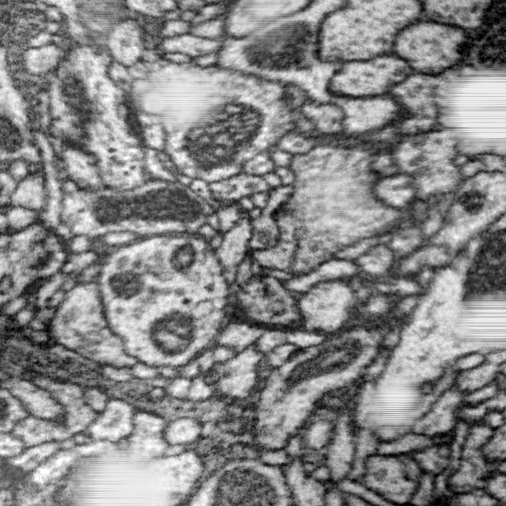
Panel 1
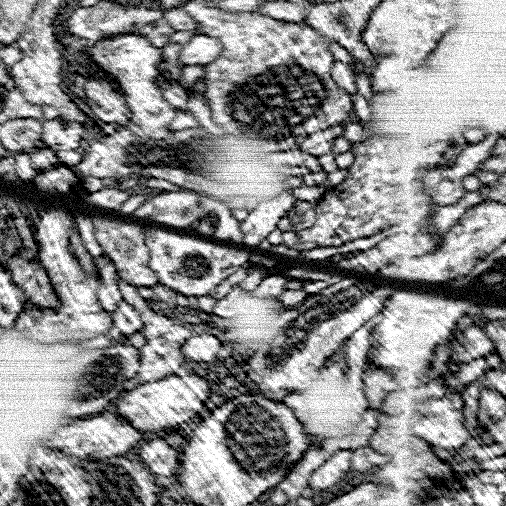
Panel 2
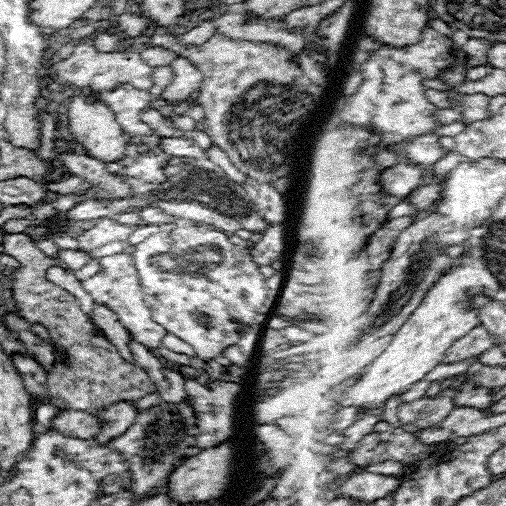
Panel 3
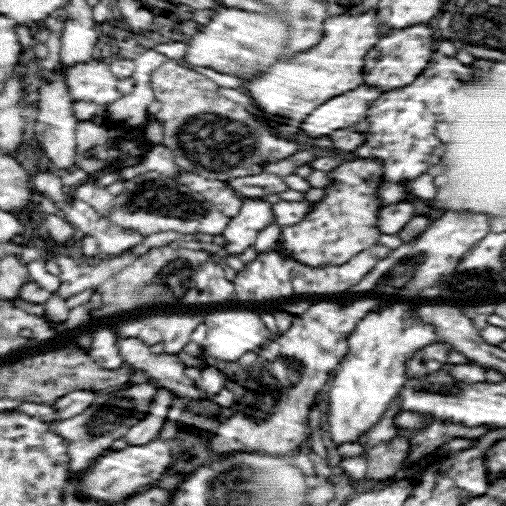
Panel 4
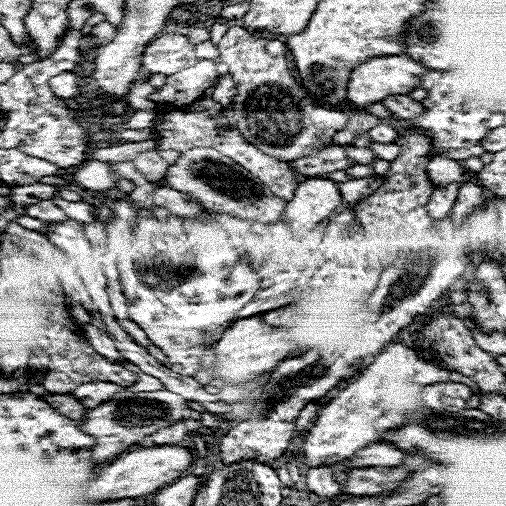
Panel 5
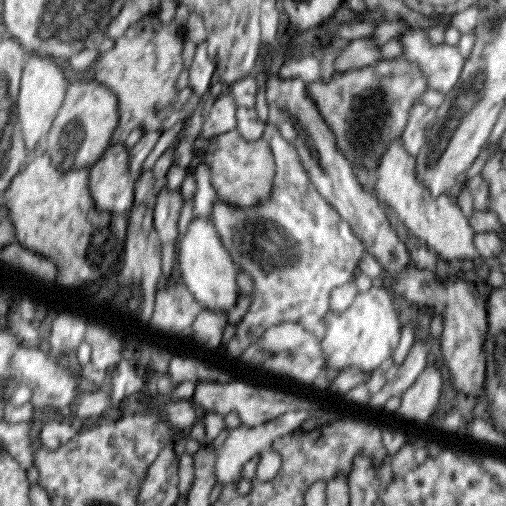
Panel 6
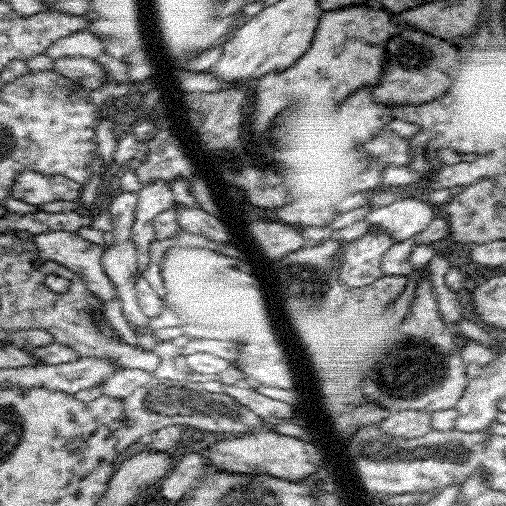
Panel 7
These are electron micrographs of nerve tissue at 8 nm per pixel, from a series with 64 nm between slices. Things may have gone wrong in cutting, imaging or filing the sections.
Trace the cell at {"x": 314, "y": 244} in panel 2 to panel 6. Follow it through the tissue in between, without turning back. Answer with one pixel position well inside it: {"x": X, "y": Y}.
{"x": 242, "y": 168}

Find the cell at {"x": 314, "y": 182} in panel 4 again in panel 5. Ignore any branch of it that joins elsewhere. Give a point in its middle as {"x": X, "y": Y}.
{"x": 386, "y": 152}

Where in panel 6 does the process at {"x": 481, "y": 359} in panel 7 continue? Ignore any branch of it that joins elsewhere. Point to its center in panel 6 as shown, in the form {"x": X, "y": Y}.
{"x": 389, "y": 32}

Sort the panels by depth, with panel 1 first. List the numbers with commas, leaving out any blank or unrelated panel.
1, 2, 3, 4, 5, 6, 7

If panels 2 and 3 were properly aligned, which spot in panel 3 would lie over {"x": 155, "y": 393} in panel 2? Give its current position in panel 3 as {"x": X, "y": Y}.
{"x": 216, "y": 453}

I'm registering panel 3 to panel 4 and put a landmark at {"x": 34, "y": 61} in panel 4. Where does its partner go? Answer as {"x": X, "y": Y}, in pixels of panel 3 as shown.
{"x": 62, "y": 63}

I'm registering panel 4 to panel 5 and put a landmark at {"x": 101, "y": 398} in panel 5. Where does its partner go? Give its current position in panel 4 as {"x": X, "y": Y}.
{"x": 88, "y": 401}

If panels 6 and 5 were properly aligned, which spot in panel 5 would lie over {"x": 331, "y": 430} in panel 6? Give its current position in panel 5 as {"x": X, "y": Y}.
{"x": 82, "y": 336}

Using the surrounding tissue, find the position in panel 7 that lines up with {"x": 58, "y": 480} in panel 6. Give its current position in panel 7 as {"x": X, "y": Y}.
{"x": 32, "y": 87}

